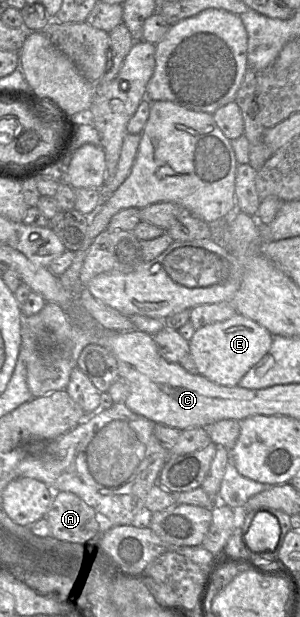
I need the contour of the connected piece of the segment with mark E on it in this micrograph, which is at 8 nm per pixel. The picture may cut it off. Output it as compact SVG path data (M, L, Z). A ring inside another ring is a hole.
M237 313L233 317L195 330L189 340L190 353L200 375L222 386L236 386L241 378L269 351L273 335L252 319Z

